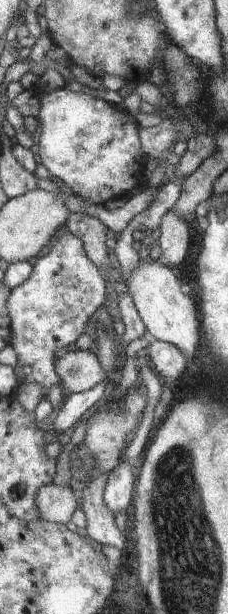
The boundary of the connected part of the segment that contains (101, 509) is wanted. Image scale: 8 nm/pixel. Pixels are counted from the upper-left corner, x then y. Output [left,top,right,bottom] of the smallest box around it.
[81,472,125,547]

